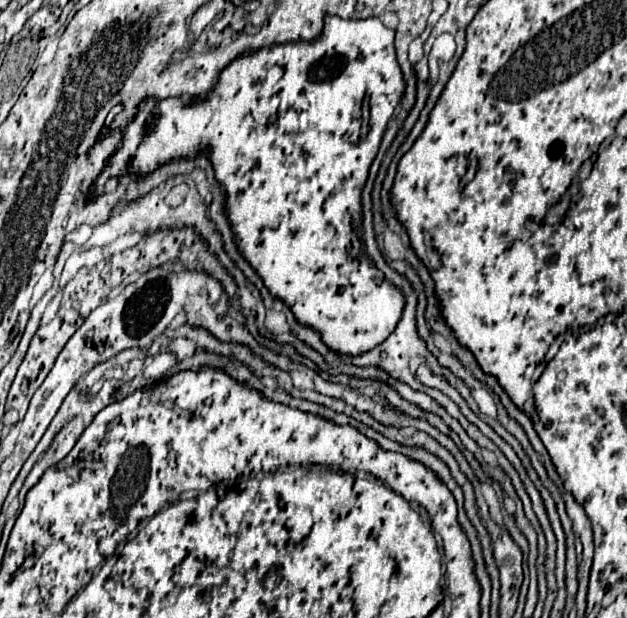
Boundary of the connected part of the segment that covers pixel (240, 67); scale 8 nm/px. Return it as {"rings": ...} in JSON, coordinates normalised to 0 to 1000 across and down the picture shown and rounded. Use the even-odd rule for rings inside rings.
{"rings":[[[520,26],[517,36],[517,52],[510,58],[510,65],[504,68],[485,68],[485,71],[440,71],[440,74],[424,74],[405,87],[389,87],[380,97],[373,97],[370,104],[364,104],[348,126],[348,136],[341,139],[341,146],[332,152],[332,159],[313,172],[297,172],[297,165],[290,165],[290,159],[268,159],[268,162],[236,162],[223,181],[217,184],[217,191],[204,201],[204,207],[198,210],[198,227],[195,227],[195,239],[172,259],[166,278],[159,282],[159,288],[147,298],[147,311],[159,314],[169,301],[172,291],[188,288],[195,282],[239,282],[246,272],[252,272],[255,265],[281,256],[281,252],[313,252],[325,236],[332,236],[335,246],[335,259],[338,269],[344,275],[344,291],[354,294],[357,307],[364,311],[364,353],[370,362],[373,379],[380,382],[380,398],[386,405],[386,411],[392,414],[392,421],[402,427],[402,434],[418,447],[421,460],[427,463],[431,476],[453,485],[469,511],[475,515],[475,521],[498,528],[501,534],[510,537],[514,550],[520,553],[523,563],[530,563],[533,570],[542,573],[577,573],[593,566],[596,560],[603,560],[606,553],[612,553],[632,531],[635,518],[641,515],[641,498],[648,492],[648,482],[641,479],[641,472],[622,460],[616,453],[616,447],[596,430],[596,424],[584,414],[577,392],[574,392],[574,362],[577,362],[577,301],[587,288],[587,275],[603,249],[606,230],[612,223],[619,194],[625,191],[628,175],[641,165],[648,146],[648,133],[644,133],[644,120],[641,110],[635,104],[632,94],[632,78],[628,78],[628,49],[616,45],[606,29],[584,29],[584,32],[545,32],[539,26]],[[242,181],[255,181],[255,194],[249,201],[249,207],[239,217],[230,217],[230,197],[236,194],[236,188]]]}

